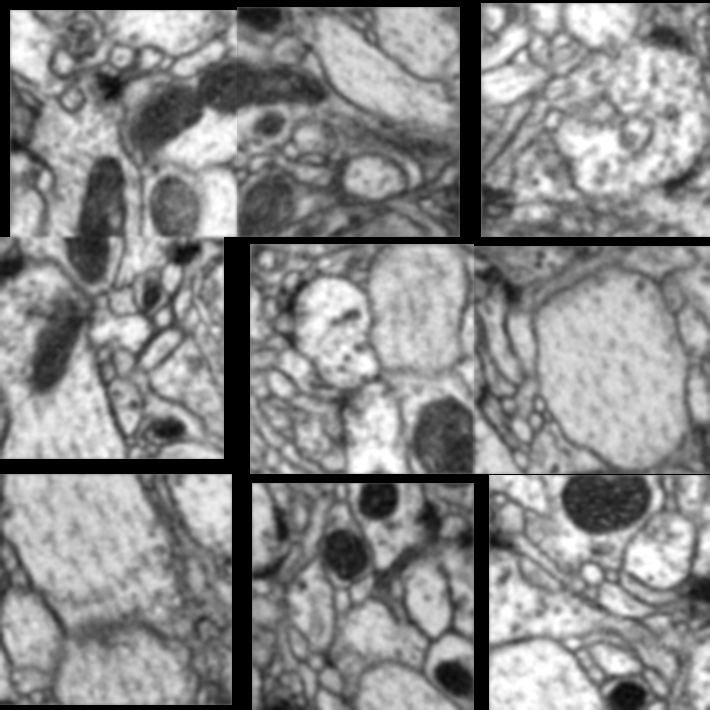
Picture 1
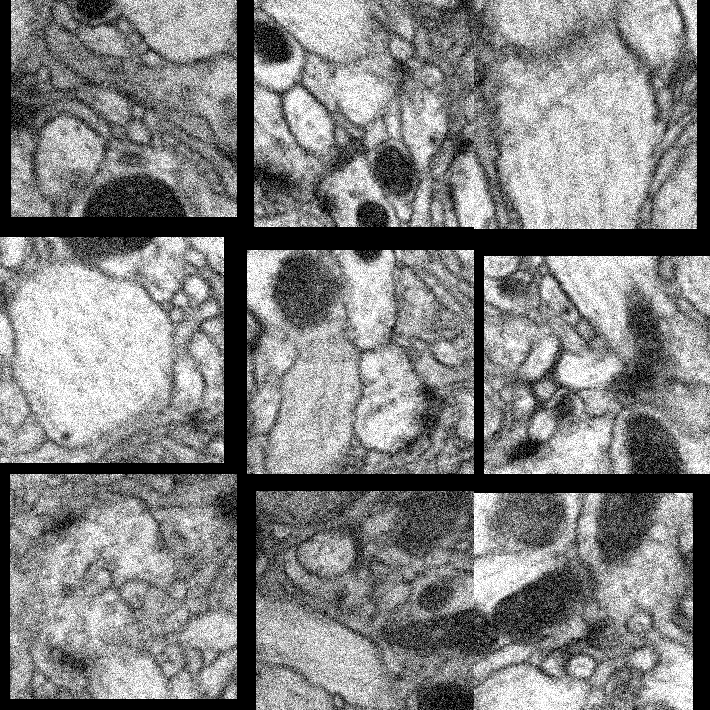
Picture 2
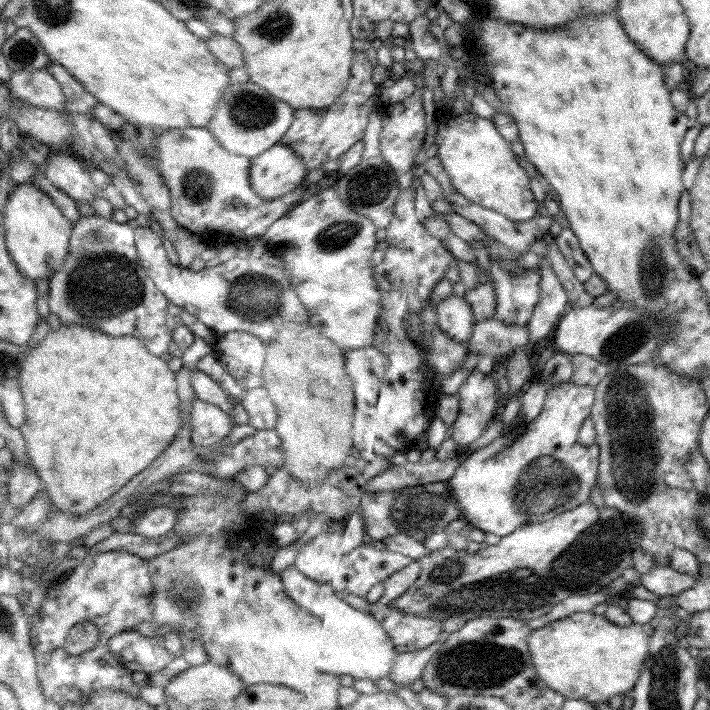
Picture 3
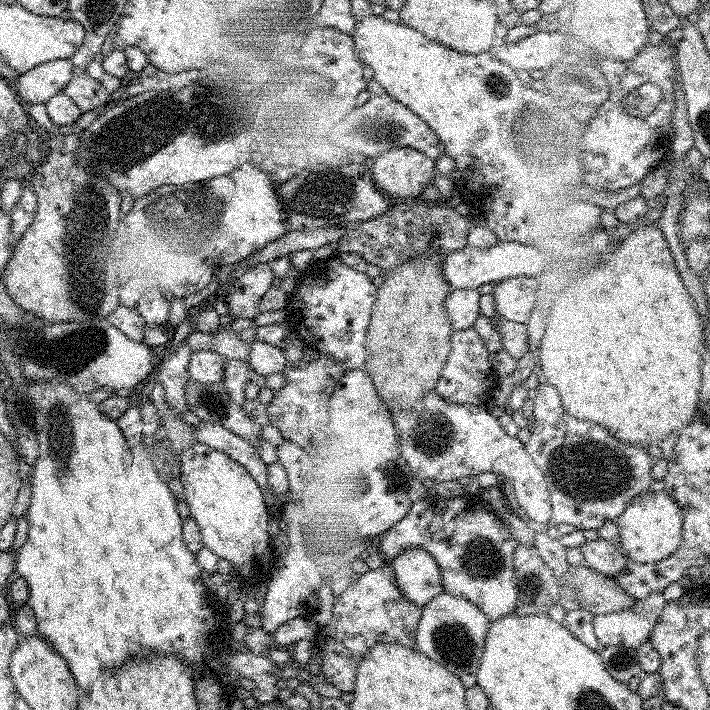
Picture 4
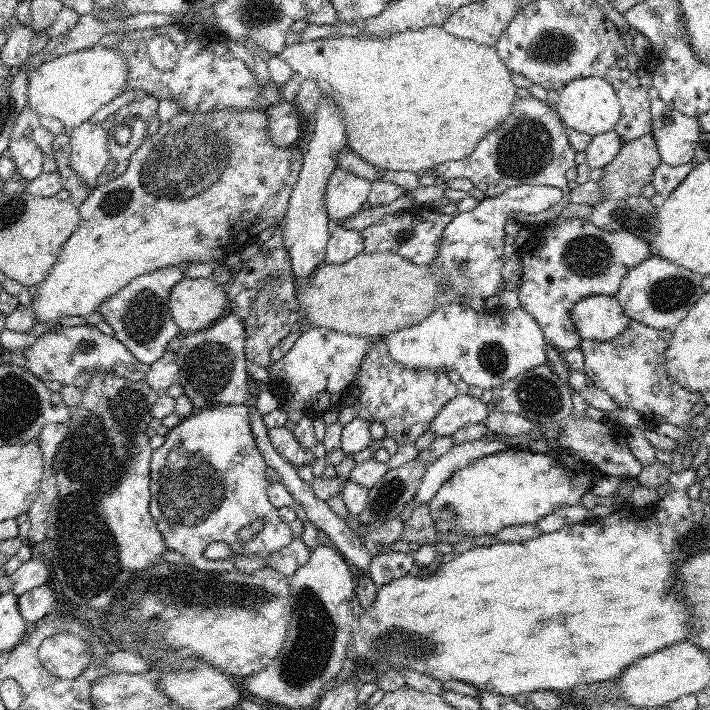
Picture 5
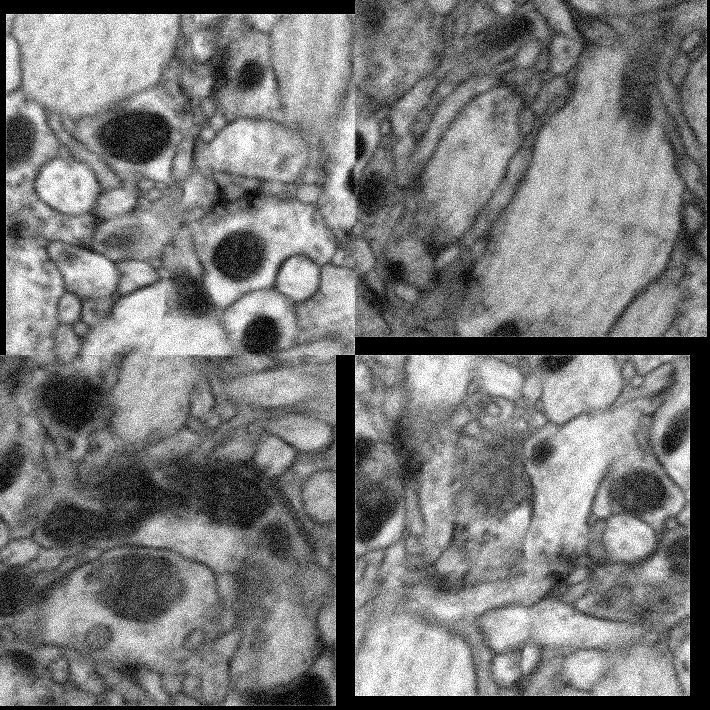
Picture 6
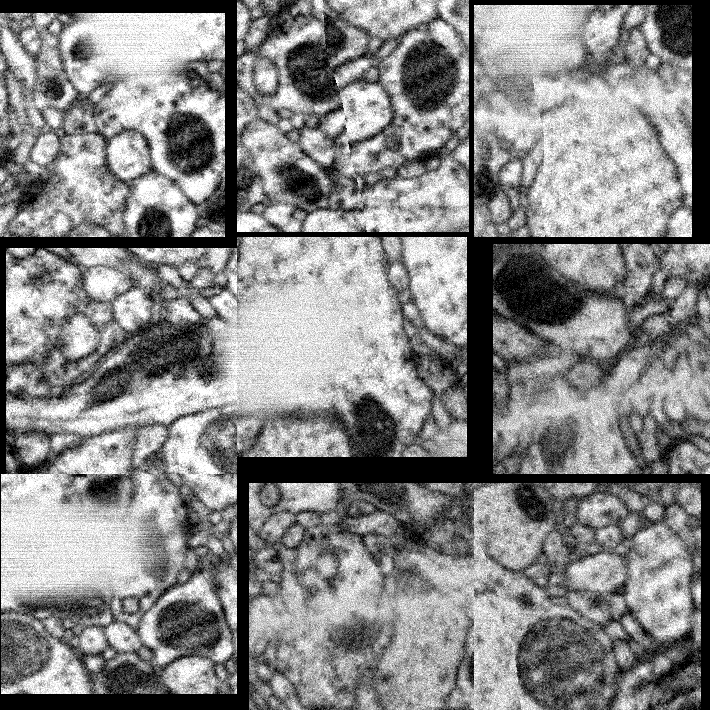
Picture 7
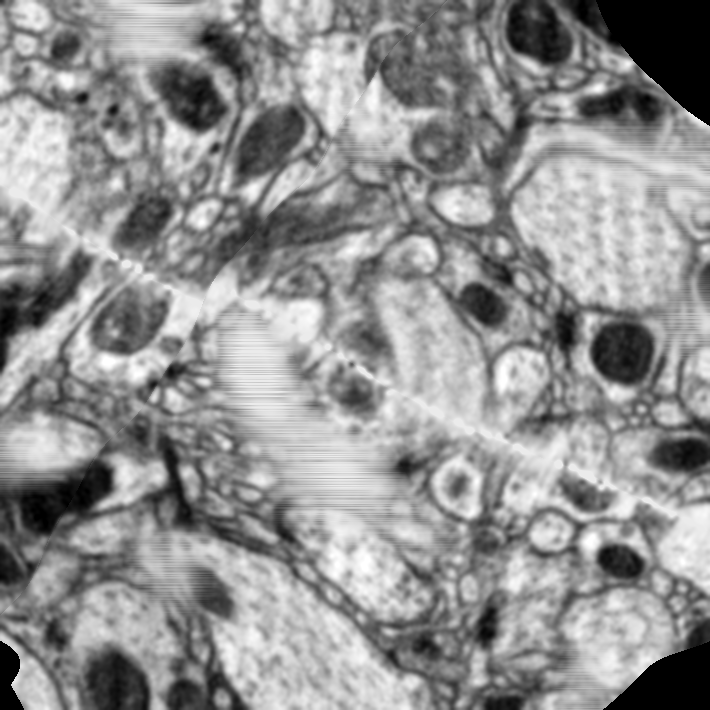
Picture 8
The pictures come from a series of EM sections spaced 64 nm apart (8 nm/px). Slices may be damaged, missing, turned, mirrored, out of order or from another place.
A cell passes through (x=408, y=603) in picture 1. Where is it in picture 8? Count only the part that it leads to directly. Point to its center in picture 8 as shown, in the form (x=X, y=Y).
(x=552, y=532)

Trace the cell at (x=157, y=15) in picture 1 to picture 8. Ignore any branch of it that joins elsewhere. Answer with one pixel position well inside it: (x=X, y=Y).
(x=29, y=152)

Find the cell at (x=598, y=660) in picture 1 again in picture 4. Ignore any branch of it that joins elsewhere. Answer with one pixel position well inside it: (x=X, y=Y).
(x=630, y=629)

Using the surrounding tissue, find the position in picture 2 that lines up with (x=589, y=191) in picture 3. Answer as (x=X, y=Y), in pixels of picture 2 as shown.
(x=552, y=209)

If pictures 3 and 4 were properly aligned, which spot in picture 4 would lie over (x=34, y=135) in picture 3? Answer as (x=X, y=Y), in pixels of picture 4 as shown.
(x=626, y=595)

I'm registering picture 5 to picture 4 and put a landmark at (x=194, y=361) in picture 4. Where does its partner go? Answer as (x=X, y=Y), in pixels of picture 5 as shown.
(x=350, y=507)

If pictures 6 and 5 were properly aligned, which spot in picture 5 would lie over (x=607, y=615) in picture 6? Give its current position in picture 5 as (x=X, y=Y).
(x=287, y=275)

